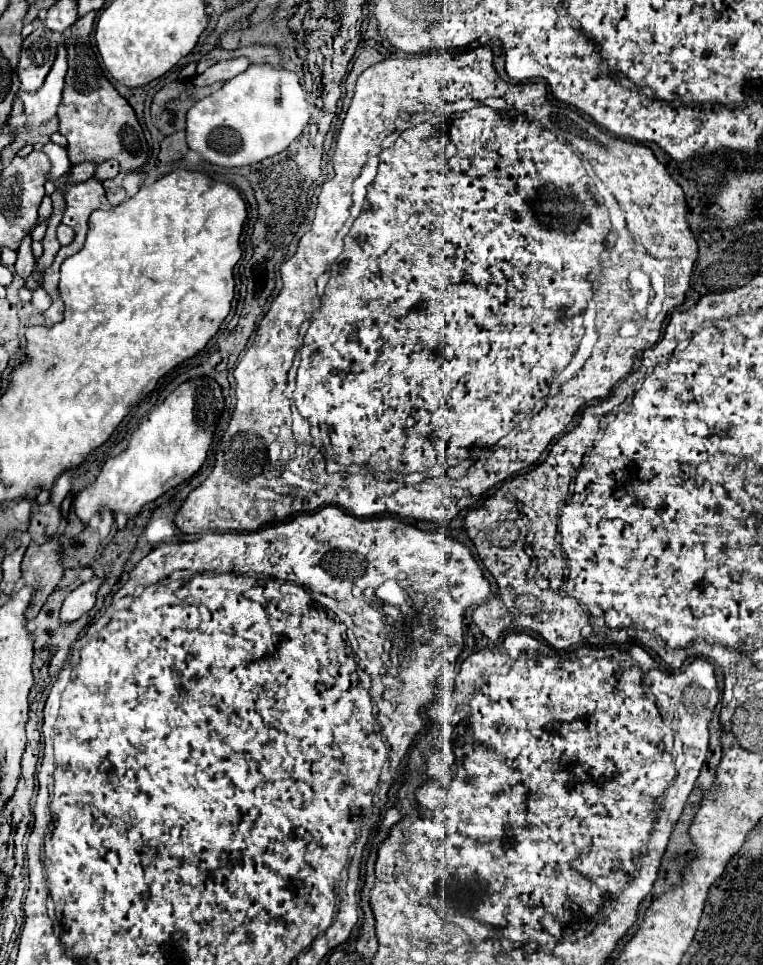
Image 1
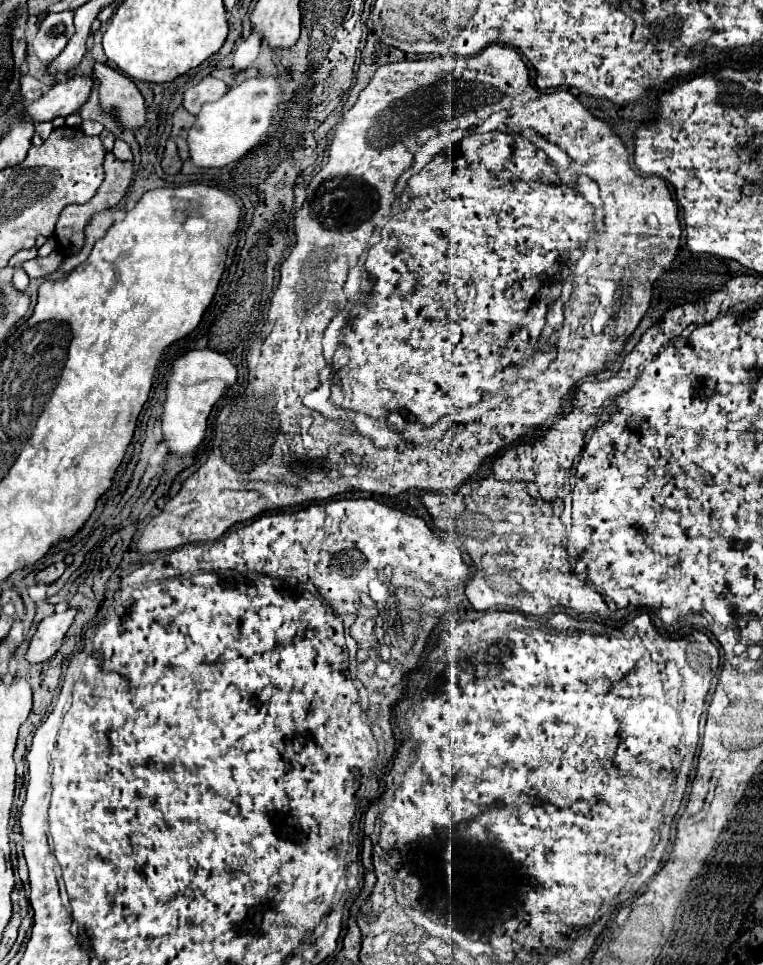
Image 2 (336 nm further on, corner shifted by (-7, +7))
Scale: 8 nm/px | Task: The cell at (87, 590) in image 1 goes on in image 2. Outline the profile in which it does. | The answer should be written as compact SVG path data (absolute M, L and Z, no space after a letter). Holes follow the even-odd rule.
M64 610L60 614L52 614L38 624L36 634L30 640L30 648L26 652L26 660L30 664L40 664L50 660L62 646L62 640L76 616L76 610Z

